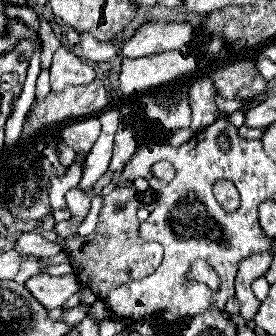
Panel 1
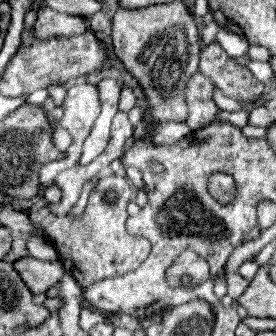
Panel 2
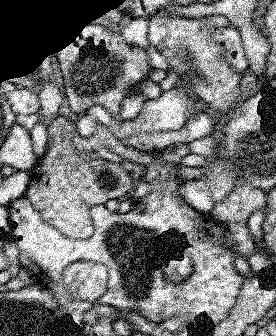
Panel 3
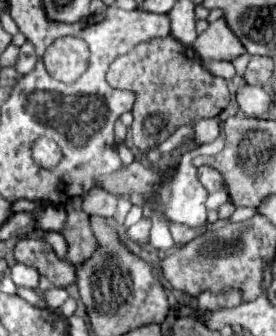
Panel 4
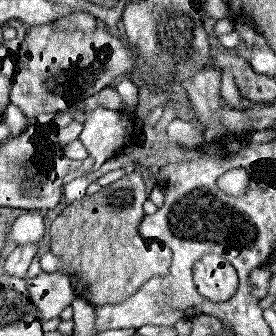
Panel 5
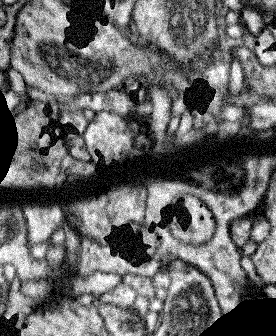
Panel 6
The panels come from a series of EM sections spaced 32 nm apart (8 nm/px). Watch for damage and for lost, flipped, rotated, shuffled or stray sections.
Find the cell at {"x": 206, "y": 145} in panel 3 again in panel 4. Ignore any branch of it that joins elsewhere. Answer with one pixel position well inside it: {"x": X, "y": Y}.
{"x": 140, "y": 231}

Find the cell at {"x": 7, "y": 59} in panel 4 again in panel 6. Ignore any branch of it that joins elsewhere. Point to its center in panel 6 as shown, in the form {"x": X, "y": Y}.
{"x": 261, "y": 230}

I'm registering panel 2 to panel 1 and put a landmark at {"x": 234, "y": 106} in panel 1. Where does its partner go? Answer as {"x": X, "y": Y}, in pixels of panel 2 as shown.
{"x": 239, "y": 106}

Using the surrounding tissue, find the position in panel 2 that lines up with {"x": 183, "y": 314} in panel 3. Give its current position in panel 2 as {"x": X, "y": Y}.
{"x": 263, "y": 206}

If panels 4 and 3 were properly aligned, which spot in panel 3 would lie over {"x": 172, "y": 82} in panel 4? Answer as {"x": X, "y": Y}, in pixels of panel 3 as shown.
{"x": 65, "y": 176}

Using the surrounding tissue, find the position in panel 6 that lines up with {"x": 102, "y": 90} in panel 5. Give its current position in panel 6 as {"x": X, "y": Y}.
{"x": 109, "y": 90}

